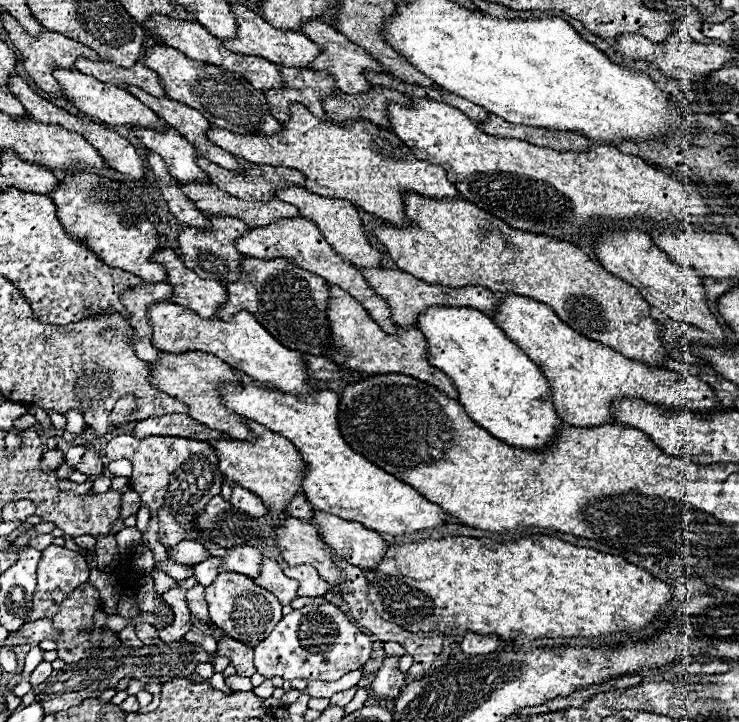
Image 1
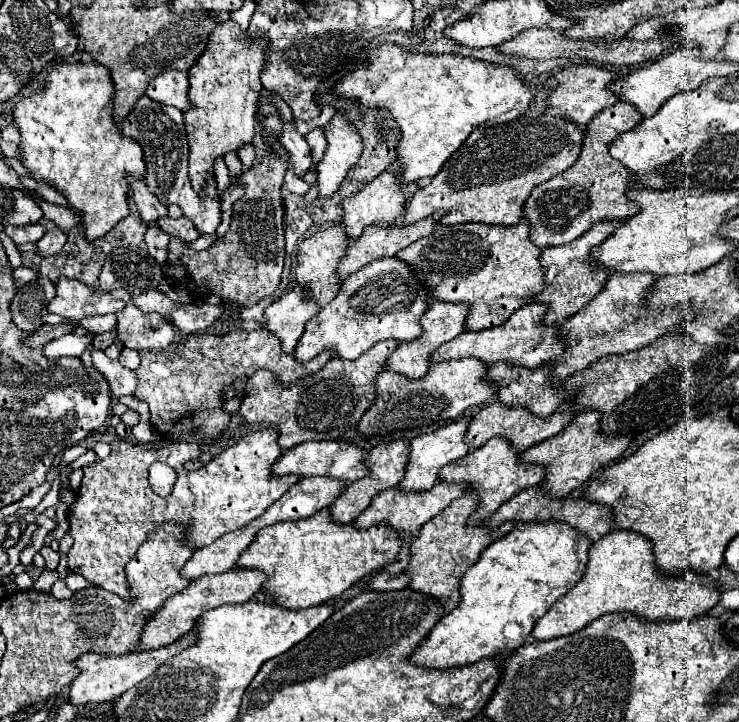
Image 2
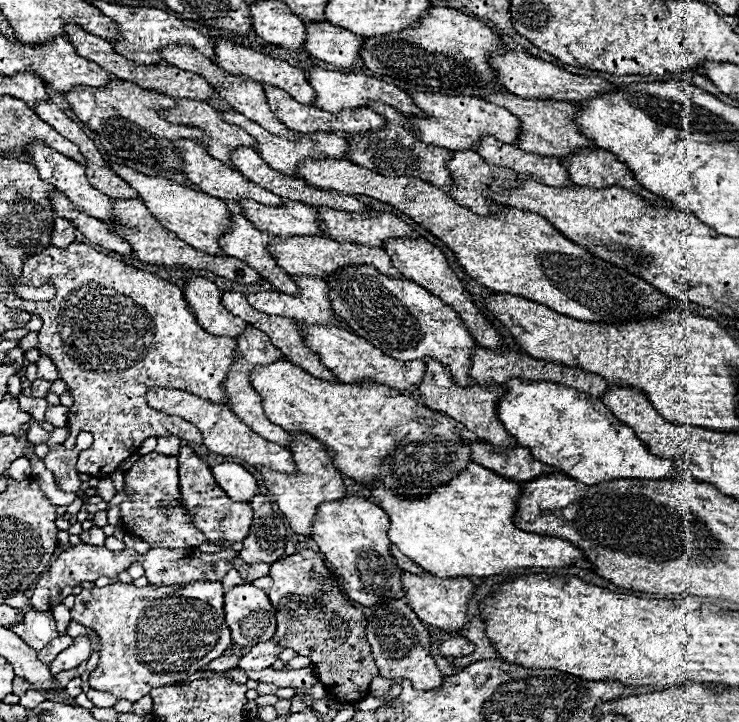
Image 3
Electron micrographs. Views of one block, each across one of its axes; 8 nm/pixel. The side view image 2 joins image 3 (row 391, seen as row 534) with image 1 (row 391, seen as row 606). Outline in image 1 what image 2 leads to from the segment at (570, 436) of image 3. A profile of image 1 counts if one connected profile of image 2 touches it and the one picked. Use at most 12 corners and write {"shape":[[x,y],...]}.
{"shape":[[476,308],[416,318],[478,426],[526,450],[562,420],[538,366]]}

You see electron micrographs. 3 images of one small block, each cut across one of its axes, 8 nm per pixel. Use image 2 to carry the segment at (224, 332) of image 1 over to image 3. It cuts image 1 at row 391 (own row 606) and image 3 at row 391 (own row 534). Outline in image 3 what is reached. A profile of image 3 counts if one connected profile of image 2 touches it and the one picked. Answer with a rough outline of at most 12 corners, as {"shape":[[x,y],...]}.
{"shape":[[254,366],[264,414],[358,484],[416,498],[472,462],[390,386]]}

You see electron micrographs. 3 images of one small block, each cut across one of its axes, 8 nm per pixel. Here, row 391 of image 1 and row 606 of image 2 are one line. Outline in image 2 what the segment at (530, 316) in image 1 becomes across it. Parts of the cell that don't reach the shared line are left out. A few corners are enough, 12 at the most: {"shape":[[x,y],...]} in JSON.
{"shape":[[610,530],[536,640],[610,612],[694,620],[720,600],[708,574],[662,580],[652,544]]}

